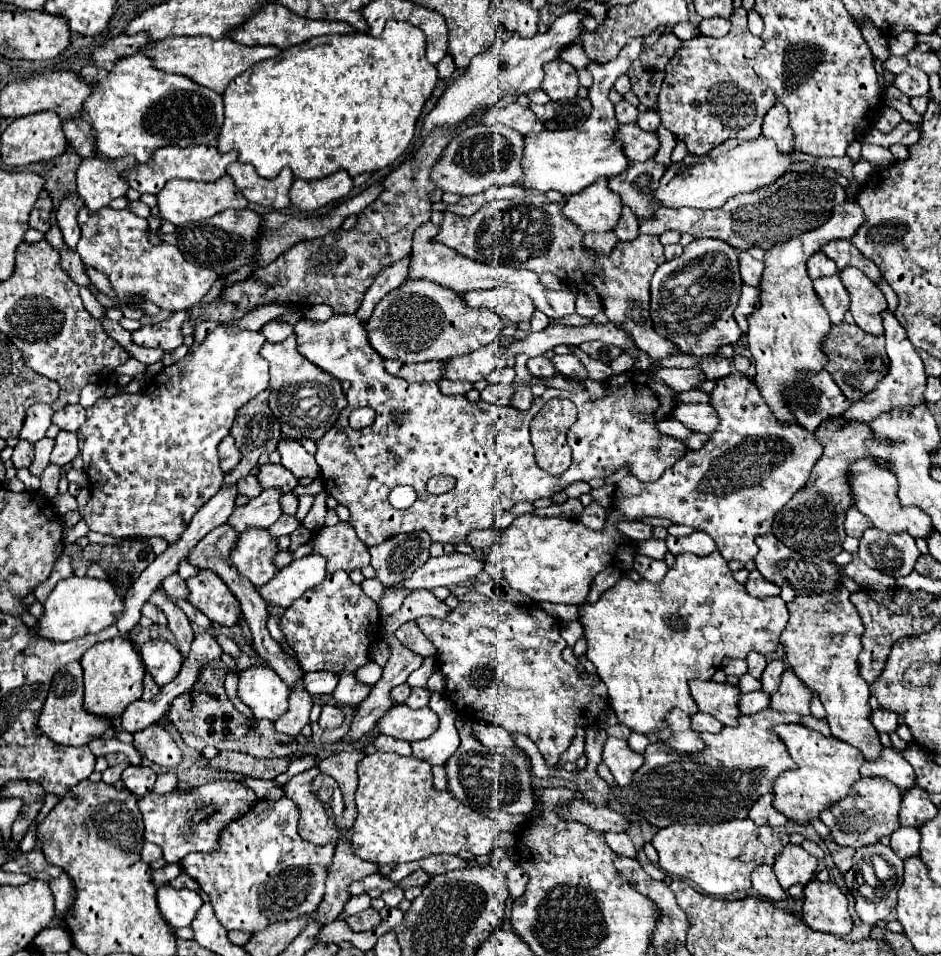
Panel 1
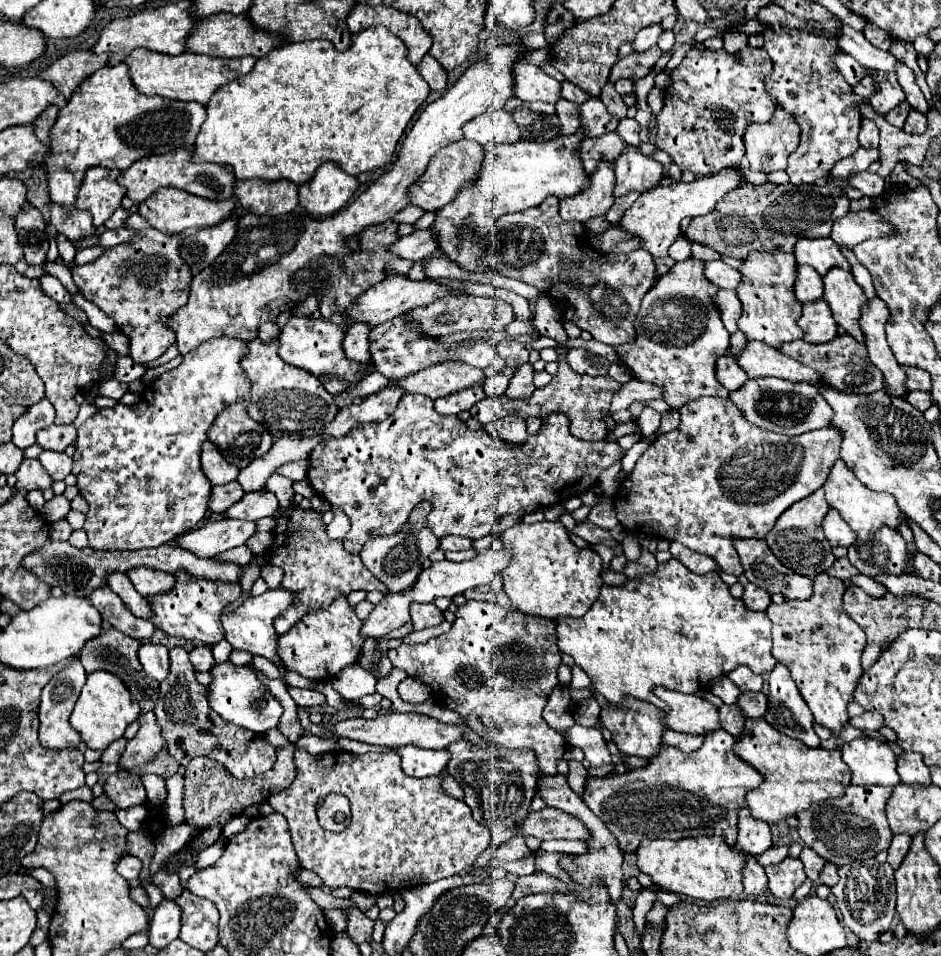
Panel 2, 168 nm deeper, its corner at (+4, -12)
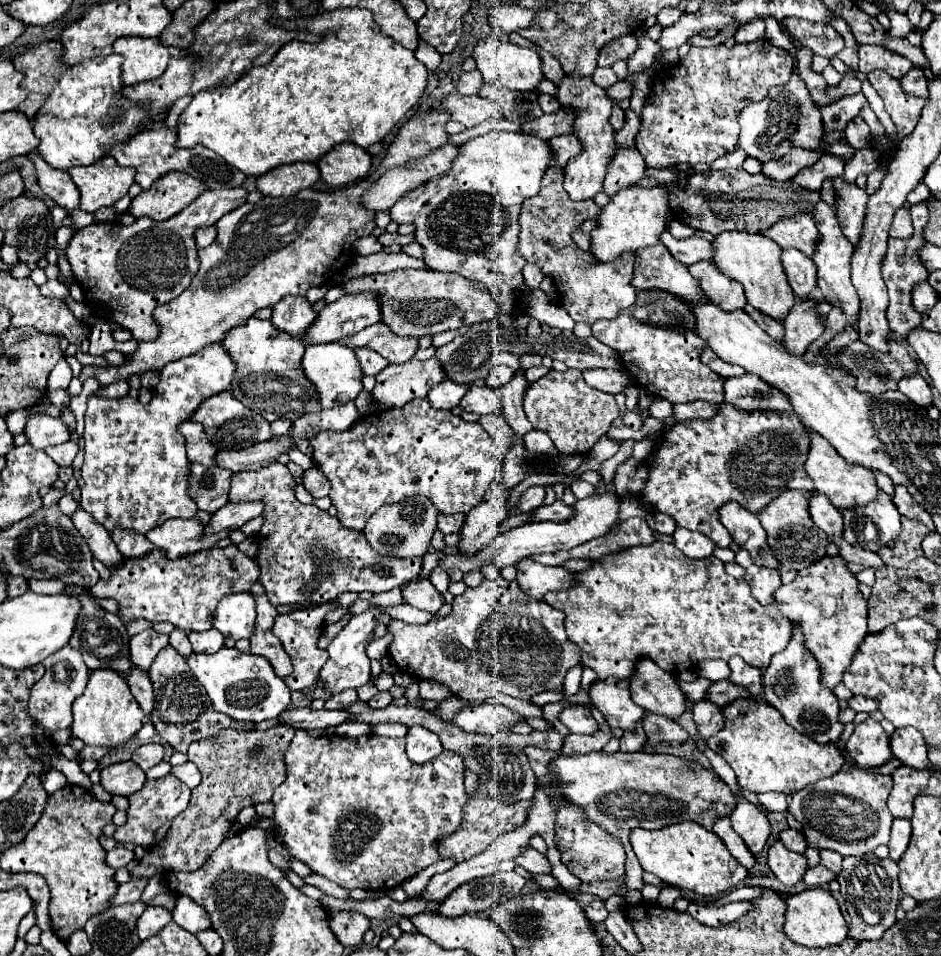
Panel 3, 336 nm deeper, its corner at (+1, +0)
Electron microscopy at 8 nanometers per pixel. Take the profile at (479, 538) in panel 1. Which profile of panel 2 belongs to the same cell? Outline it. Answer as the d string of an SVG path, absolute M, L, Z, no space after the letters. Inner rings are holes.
M444 536L440 540L440 548L444 552L448 552L448 550L468 550L468 548L472 548L472 540L464 538L464 536L448 536L448 538Z

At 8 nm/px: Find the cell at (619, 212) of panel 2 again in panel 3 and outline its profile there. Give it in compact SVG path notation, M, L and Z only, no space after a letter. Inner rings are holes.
M617 148L613 164L611 164L611 168L607 172L607 178L605 178L607 196L613 198L619 190L637 186L637 182L643 180L645 170L647 170L647 166L645 166L639 150Z

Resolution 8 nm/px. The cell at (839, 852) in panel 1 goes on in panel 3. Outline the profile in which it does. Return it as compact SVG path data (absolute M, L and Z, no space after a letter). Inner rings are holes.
M815 866L815 868L809 868L803 876L803 882L809 886L809 888L817 888L817 886L827 886L831 880L835 878L835 874L831 874L831 870L827 870L825 866Z

